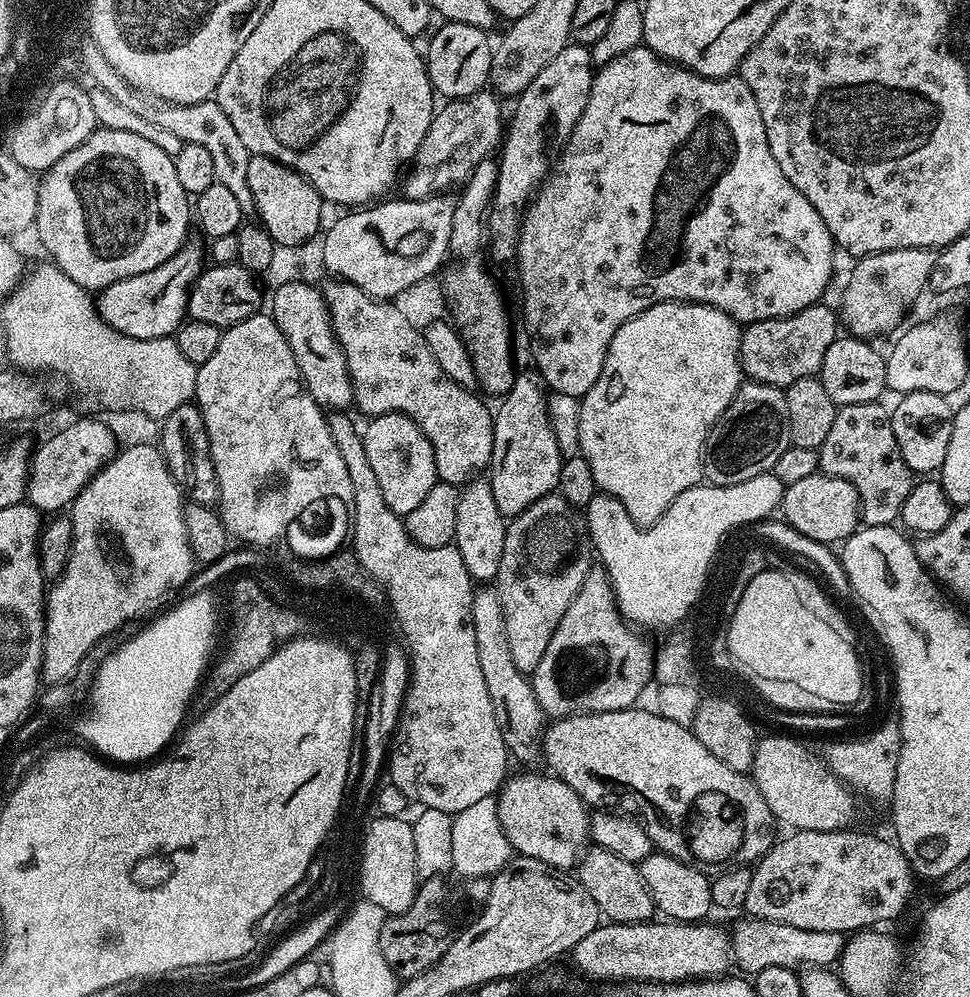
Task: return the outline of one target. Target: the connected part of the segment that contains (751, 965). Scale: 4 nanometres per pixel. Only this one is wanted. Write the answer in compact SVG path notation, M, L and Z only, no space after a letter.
M744 918L744 921L731 929L731 959L735 967L740 967L739 971L744 974L755 974L766 970L766 966L782 966L800 970L803 968L825 968L835 965L839 961L840 955L844 953L846 943L845 937L838 933L827 933L821 930L804 930L796 926L784 925L782 922L758 920L753 918Z

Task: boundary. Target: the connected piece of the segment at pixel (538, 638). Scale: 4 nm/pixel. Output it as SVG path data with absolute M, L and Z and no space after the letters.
M558 494L543 496L534 506L522 510L522 514L511 517L506 527L506 542L502 546L502 562L498 566L494 586L502 598L502 614L506 618L506 642L510 642L510 654L514 654L514 666L525 674L530 674L542 662L562 614L574 602L578 590L588 573L594 568L594 549L587 531L579 523L577 509Z

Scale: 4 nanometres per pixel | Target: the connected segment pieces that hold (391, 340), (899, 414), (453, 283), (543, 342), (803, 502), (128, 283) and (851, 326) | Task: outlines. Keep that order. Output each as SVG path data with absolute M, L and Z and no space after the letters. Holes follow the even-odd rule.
M339 278L329 281L328 285L323 285L322 291L334 326L334 334L342 346L342 354L346 354L348 382L355 407L360 407L368 418L391 412L401 412L404 416L409 416L422 430L422 434L426 434L434 450L436 479L439 483L463 486L469 480L479 477L483 473L480 471L483 468L485 471L492 463L493 409L488 409L475 396L475 391L460 388L453 380L446 378L442 366L438 366L438 362L434 362L434 354L430 354L430 346L423 331L412 326L405 315L396 309L395 303L375 300L370 294L358 290L358 286Z
M905 392L899 397L896 409L891 409L894 438L898 438L898 450L913 474L932 474L940 469L950 447L953 401L936 392Z
M461 259L442 272L442 287L451 319L459 325L461 336L472 354L479 387L495 398L502 398L510 390L518 368L512 365L512 320L504 305L504 296L496 280L479 264L479 259Z
M646 46L626 50L626 54L618 54L618 58L614 58L608 64L599 65L598 71L592 78L592 89L590 98L586 102L586 110L582 110L582 118L578 118L578 126L574 126L568 143L559 153L552 171L549 172L544 183L537 188L535 196L525 207L524 218L520 222L520 235L516 238L514 267L520 271L520 288L524 291L524 328L528 331L529 342L532 343L532 356L536 359L535 367L540 373L540 379L552 392L583 398L590 390L590 386L594 386L594 382L598 382L598 374L602 374L604 359L614 334L618 334L620 327L626 322L630 322L630 318L634 318L639 312L645 312L650 306L661 304L667 300L683 300L693 304L709 304L715 308L721 308L723 312L730 314L730 318L734 318L744 326L753 324L755 320L786 318L790 314L798 314L798 310L806 310L811 304L821 303L827 283L830 282L833 249L834 241L830 230L826 230L826 222L822 222L822 214L818 214L818 210L814 210L814 206L793 186L790 178L786 178L786 174L782 174L782 166L778 166L778 162L774 162L774 154L770 154L770 146L766 138L766 126L762 126L762 114L758 110L758 102L754 102L754 94L750 94L750 86L746 86L746 82L741 80L739 75L723 76L721 80L715 80L709 76L699 76L697 72L692 72L689 68L682 68L675 62L666 61Z
M819 470L810 478L801 478L799 482L787 485L780 499L780 508L783 521L794 530L829 546L839 545L850 538L862 524L858 490L854 490L854 486L850 486L850 482L841 476L825 476Z
M193 242L185 243L162 266L154 266L154 270L146 270L146 274L138 274L134 278L122 278L122 282L114 282L103 289L98 296L98 311L111 328L117 328L122 334L139 340L172 336L176 329L184 323L188 311L188 295L192 283L200 277L206 268L206 252Z
M903 248L861 256L854 266L849 285L838 309L839 319L849 333L873 338L883 332L895 333L901 327L904 311L923 294L936 265L937 253L931 248ZM900 324L900 325L899 325ZM897 327L897 328L896 328ZM896 328L896 329L895 329Z

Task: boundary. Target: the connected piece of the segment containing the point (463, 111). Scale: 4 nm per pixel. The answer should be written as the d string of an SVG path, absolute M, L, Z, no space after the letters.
M492 90L470 94L467 100L447 101L443 105L445 108L433 115L430 130L422 146L416 151L416 157L410 162L403 181L403 199L425 200L431 196L451 193L451 188L456 190L464 186L475 167L489 159L501 143L502 131L506 126L506 112L500 109L500 102L501 97Z

